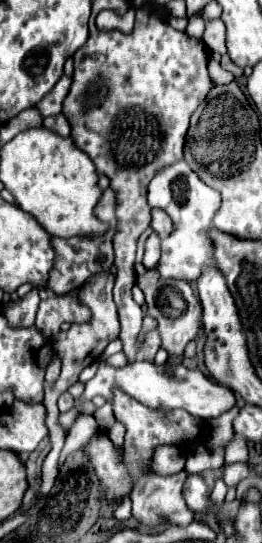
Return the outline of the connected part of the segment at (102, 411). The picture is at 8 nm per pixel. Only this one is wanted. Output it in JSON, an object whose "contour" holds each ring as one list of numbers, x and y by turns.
{"contour":[[104,360,98,362,100,368,96,372,96,376,92,380,86,382,86,390,84,394,92,396,104,396,108,400,108,404,104,404,102,408,98,408,94,412,94,418,98,422,100,428,110,430,114,424,114,414,112,414,112,406,110,406,110,396,112,396,112,388,122,388,126,394,130,394,132,398,136,398,138,402,142,402,144,406,150,408,166,408,166,410,174,410,174,408,182,408,186,412,190,412,192,416,198,416,202,420,214,420,220,414,232,410,236,406,236,396,232,390,228,390,226,386,220,386,218,382,214,382,210,376,202,374,200,370,186,370,184,366,178,366,174,370,170,370,168,374,164,372,162,366,154,366,150,362,138,360,134,364,126,364,124,368,114,368,108,366]]}

